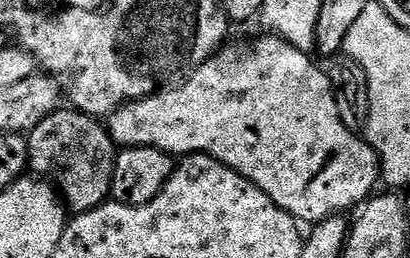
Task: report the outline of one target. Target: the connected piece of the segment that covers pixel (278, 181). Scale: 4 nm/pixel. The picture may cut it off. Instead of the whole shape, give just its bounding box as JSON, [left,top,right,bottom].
[109,36,381,224]

